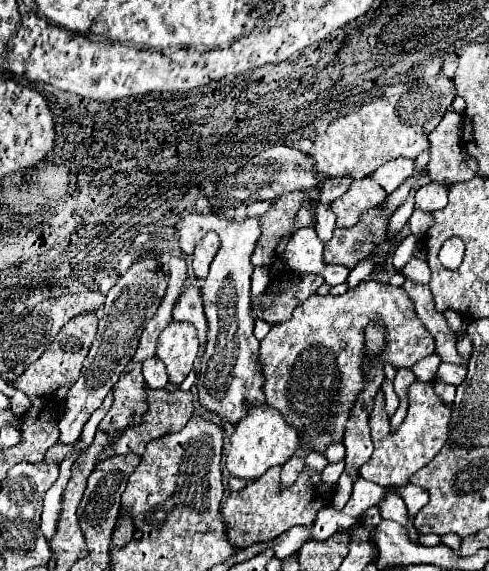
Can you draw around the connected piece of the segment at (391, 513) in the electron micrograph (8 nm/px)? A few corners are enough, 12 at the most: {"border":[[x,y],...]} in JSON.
{"border":[[388,492],[377,506],[381,518],[403,524],[417,542],[417,530],[409,522],[405,502]]}

